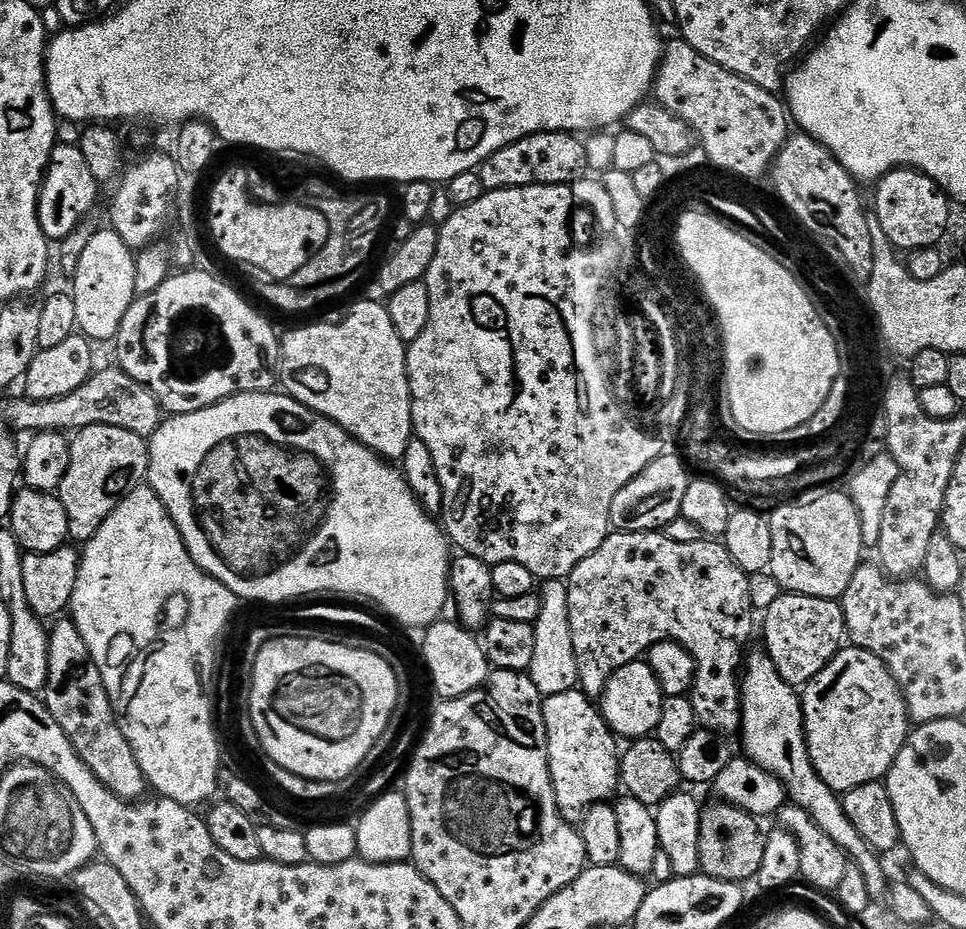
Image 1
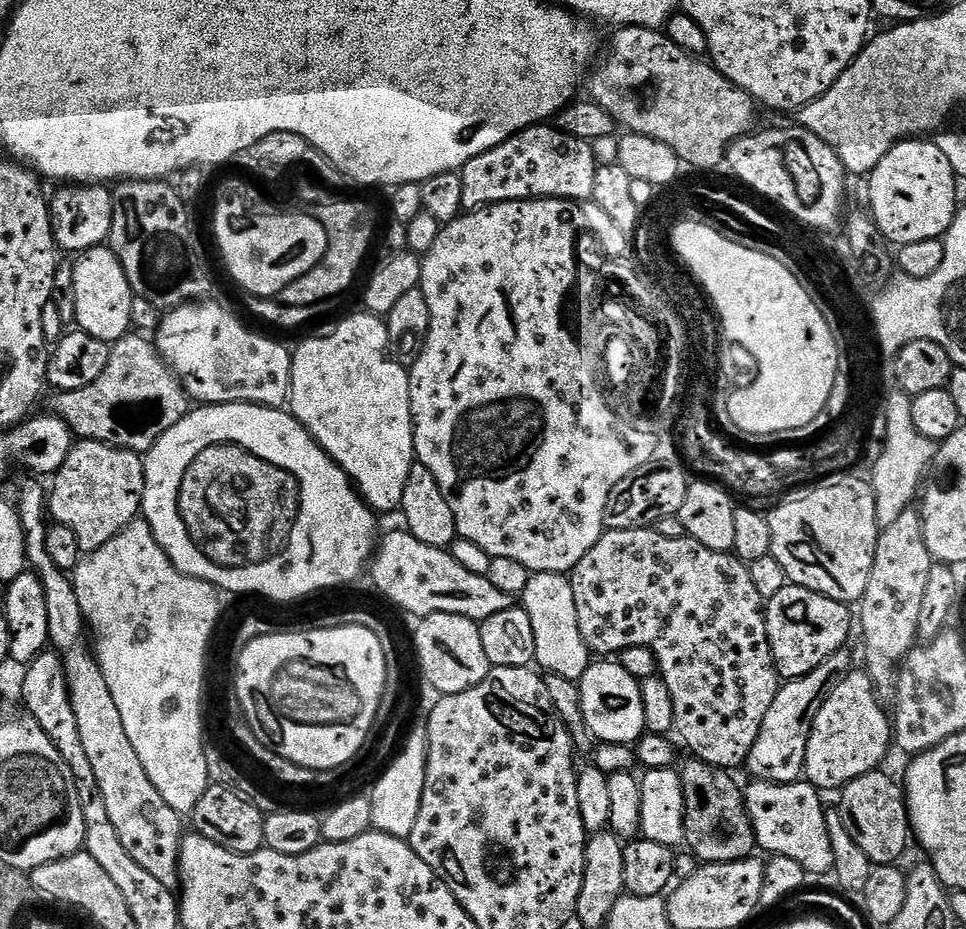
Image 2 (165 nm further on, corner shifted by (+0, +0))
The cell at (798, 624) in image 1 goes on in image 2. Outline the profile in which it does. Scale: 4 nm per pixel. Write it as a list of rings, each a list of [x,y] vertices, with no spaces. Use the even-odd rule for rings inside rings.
[[[652,526],[605,531],[603,538],[590,549],[586,558],[582,558],[582,562],[578,562],[572,569],[570,579],[574,590],[574,606],[578,610],[578,630],[582,630],[582,638],[588,643],[589,652],[600,658],[608,658],[630,646],[651,648],[658,661],[659,675],[664,677],[666,686],[670,686],[670,698],[674,698],[675,735],[684,739],[685,746],[692,751],[689,753],[695,759],[729,770],[736,770],[739,764],[740,767],[747,765],[750,750],[758,738],[758,730],[762,730],[762,718],[766,718],[766,710],[770,710],[770,705],[774,703],[782,681],[797,680],[822,666],[822,662],[826,662],[847,645],[844,643],[847,642],[852,628],[854,632],[854,612],[849,605],[791,582],[779,594],[774,594],[774,598],[766,604],[762,594],[758,594],[758,589],[754,587],[754,578],[750,578],[748,565],[732,552],[710,550],[689,535],[682,538],[662,538],[662,534],[658,534]]]

